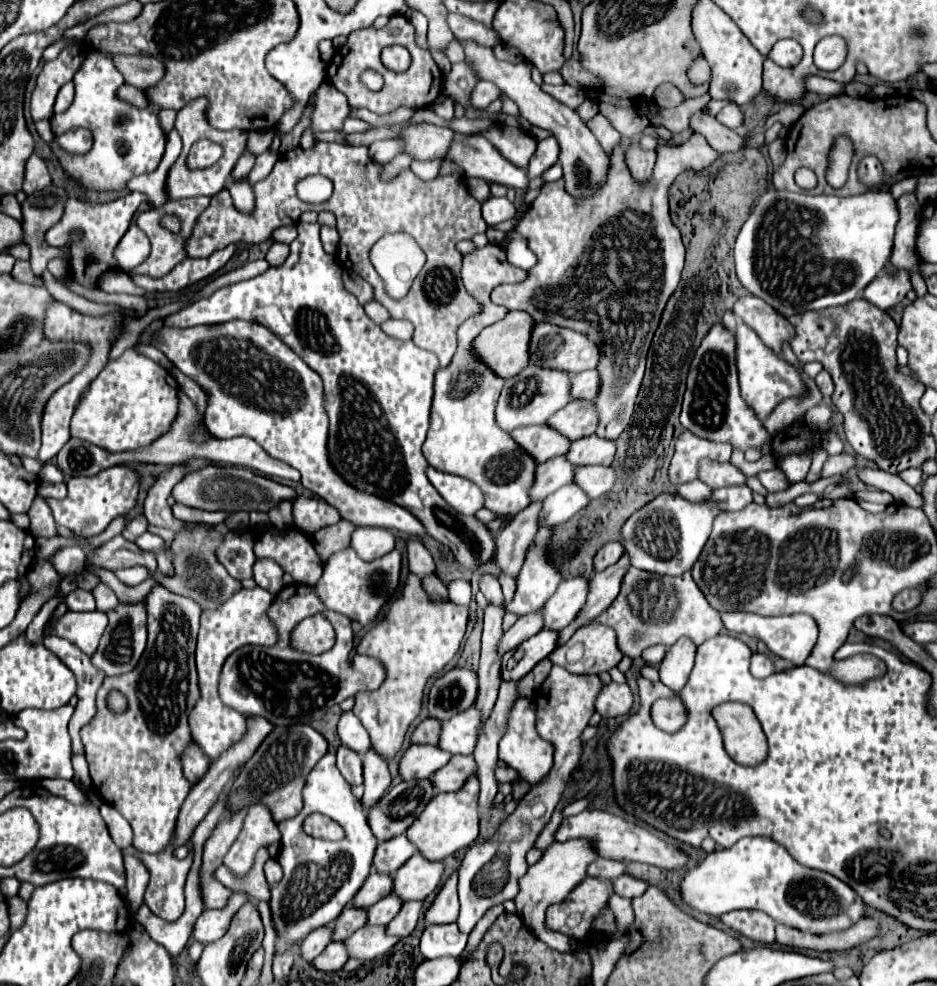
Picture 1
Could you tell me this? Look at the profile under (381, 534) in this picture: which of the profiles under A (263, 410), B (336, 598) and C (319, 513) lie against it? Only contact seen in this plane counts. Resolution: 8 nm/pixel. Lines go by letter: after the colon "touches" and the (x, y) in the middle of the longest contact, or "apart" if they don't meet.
A: touches (377, 526)
B: touches (371, 559)
C: apart

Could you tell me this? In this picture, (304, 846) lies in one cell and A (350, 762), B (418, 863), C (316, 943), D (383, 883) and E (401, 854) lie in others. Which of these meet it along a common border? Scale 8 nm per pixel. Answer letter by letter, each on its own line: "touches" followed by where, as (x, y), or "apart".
A: touches (340, 772)
B: apart
C: touches (314, 929)
D: touches (360, 887)
E: touches (373, 855)

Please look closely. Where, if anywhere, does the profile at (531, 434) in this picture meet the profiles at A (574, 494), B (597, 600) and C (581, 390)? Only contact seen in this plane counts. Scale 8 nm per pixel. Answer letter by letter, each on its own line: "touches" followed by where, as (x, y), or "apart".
A: apart
B: apart
C: apart

